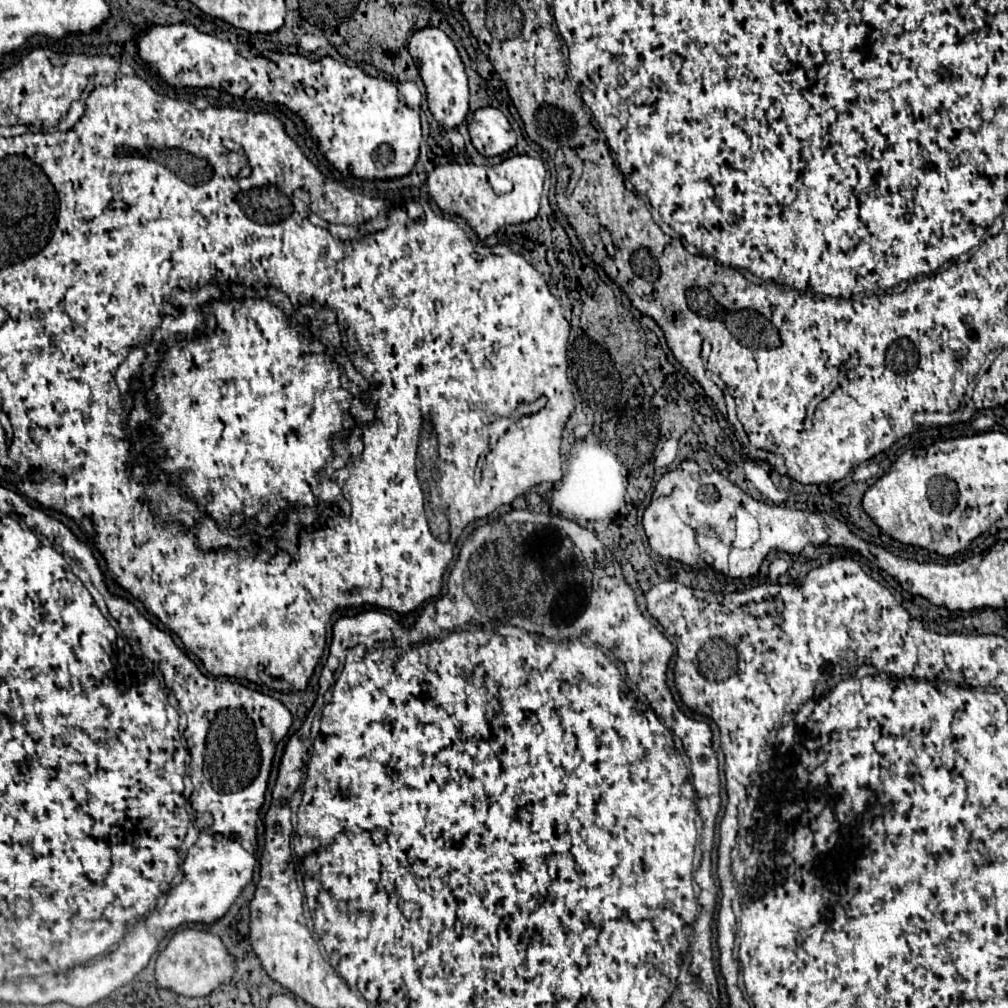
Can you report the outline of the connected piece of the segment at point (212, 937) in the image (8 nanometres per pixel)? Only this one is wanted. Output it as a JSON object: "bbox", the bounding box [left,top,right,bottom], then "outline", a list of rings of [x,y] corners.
{"bbox":[155,930,237,998],"outline":[[[179,930],[167,948],[159,954],[155,964],[155,978],[161,988],[173,990],[175,994],[189,996],[189,998],[201,998],[213,994],[219,986],[229,984],[233,980],[237,966],[235,956],[225,948],[221,938],[211,932],[203,930]]]}

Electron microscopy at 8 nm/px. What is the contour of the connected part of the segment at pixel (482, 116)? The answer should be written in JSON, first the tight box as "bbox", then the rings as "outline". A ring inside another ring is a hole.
{"bbox":[469,108,515,156],"outline":[[[479,108],[469,122],[471,142],[483,156],[499,156],[515,146],[515,132],[503,112],[497,108]]]}

